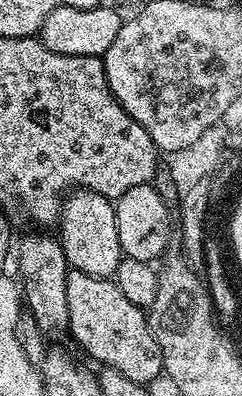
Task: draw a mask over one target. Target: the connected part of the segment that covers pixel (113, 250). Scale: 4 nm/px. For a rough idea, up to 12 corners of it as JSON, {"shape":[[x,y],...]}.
{"shape":[[77,188],[58,240],[71,268],[111,278],[122,254],[116,206]]}

